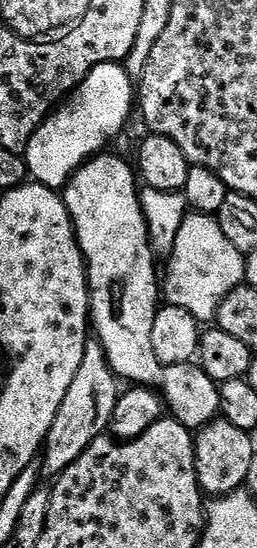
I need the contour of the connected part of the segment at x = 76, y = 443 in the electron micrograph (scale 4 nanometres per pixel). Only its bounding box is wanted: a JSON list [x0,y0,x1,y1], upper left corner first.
[41,339,121,478]

